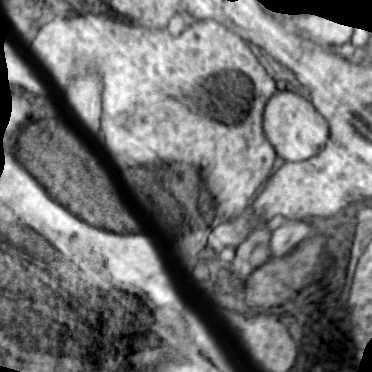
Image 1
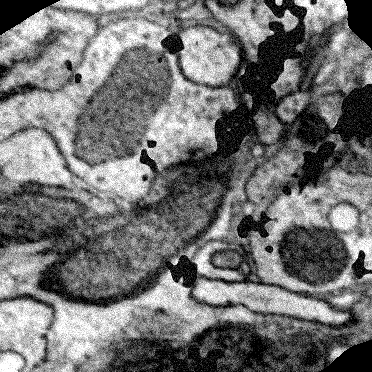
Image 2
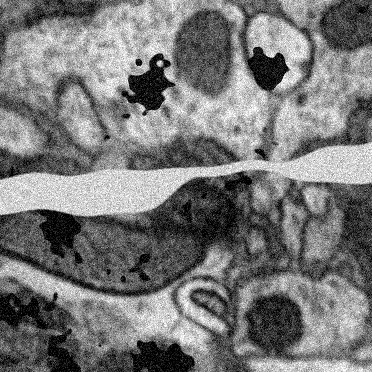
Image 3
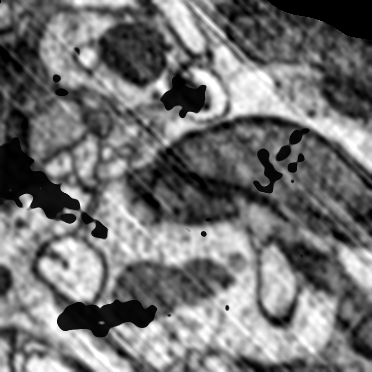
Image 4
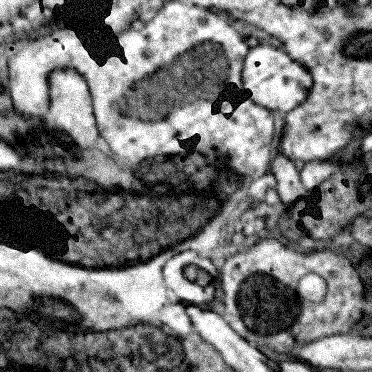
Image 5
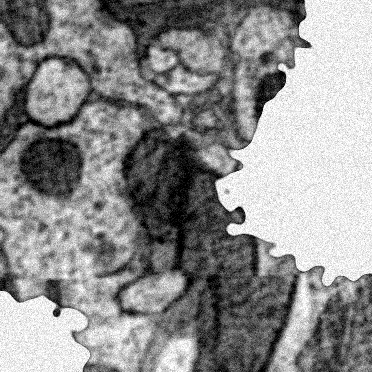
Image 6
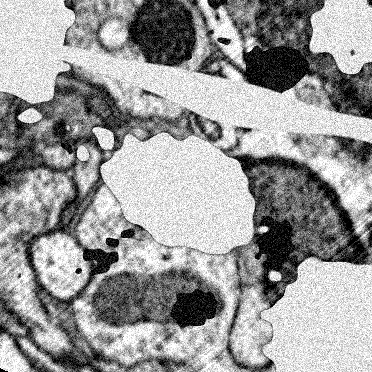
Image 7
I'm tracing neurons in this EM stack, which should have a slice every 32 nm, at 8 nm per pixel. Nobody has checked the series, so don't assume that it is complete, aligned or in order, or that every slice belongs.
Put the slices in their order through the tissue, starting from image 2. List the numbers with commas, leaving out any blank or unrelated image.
2, 7, 5, 4, 1, 6, 3

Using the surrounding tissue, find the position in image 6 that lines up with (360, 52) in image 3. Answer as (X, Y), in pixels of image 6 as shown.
(54, 8)

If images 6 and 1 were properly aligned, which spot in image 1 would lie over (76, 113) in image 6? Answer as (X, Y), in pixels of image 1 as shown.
(270, 137)

